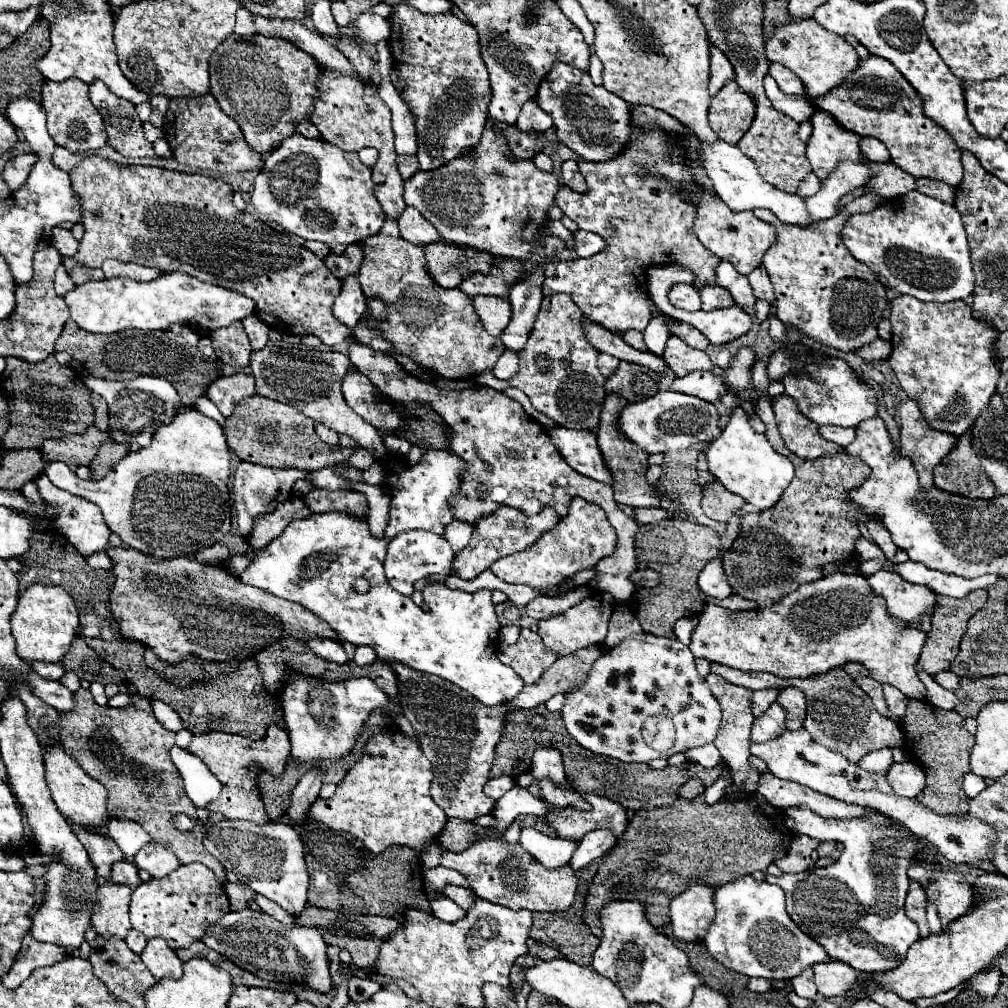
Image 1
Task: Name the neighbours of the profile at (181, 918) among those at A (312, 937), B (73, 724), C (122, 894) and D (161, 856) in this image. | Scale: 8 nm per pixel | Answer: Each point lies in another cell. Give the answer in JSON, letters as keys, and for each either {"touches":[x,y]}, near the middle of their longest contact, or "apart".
{"A":{"touches":[214,924]},"B":{"touches":[208,867]},"C":{"touches":[128,908]},"D":{"touches":[169,873]}}

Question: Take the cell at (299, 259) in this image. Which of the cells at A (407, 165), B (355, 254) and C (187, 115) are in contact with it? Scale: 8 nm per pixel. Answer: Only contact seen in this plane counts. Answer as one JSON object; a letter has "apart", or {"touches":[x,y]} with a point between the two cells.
{"A":"apart","B":{"touches":[330,270]},"C":{"touches":[208,172]}}

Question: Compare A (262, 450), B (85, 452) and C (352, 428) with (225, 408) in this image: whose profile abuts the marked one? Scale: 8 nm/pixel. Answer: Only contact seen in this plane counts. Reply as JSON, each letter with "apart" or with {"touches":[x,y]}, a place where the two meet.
{"A":{"touches":[238,402]},"B":"apart","C":{"touches":[254,382]}}

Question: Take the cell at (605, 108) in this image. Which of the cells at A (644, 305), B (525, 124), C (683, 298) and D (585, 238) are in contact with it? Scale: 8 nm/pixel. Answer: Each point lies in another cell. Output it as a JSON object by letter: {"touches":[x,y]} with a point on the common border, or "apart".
{"A":{"touches":[622,152]},"B":{"touches":[544,111]},"C":"apart","D":"apart"}

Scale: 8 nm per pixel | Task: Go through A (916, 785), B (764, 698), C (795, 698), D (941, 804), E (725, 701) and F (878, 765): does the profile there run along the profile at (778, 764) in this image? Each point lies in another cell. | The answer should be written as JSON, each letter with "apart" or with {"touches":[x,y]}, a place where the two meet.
{"A":{"touches":[895,791]},"B":"apart","C":{"touches":[794,729]},"D":{"touches":[938,812]},"E":{"touches":[748,748]},"F":{"touches":[868,770]}}

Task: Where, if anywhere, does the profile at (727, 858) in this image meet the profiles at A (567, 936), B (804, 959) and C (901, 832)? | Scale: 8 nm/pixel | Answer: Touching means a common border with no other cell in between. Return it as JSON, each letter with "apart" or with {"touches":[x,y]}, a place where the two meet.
{"A":{"touches":[583,905]},"B":{"touches":[735,879]},"C":{"touches":[786,823]}}

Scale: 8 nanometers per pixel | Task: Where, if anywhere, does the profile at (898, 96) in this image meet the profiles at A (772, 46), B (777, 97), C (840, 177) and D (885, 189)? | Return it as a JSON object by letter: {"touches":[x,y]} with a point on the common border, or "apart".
{"A":{"touches":[835,87]},"B":{"touches":[810,102]},"C":"apart","D":{"touches":[902,169]}}

